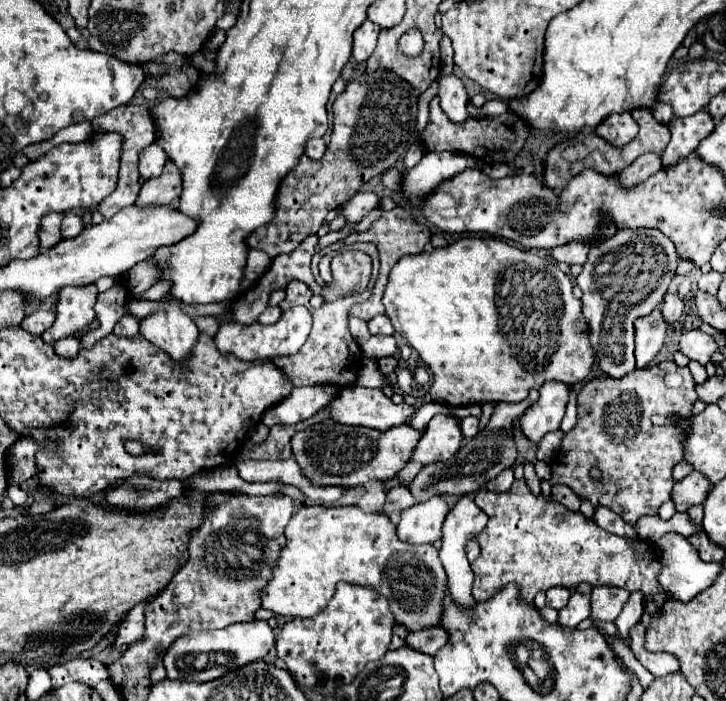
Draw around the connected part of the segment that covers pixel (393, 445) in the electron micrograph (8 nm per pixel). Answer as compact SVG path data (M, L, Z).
M321 421L301 433L295 433L291 445L301 471L311 483L357 487L371 479L393 479L409 463L421 435L421 431L407 423L391 427L389 431L373 431L367 427L339 427L337 423Z

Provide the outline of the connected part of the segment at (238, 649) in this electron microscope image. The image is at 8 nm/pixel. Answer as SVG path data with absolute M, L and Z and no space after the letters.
M267 621L237 623L237 625L231 625L229 629L195 631L195 633L183 635L169 647L169 651L163 657L163 665L167 669L169 679L207 683L227 675L229 671L245 667L253 661L263 661L263 657L271 651L273 645L275 645L275 635L273 635L273 629L267 625Z

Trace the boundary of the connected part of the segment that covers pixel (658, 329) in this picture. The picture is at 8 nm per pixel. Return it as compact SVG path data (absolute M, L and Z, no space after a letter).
M653 311L647 317L641 317L633 323L635 327L635 359L637 367L647 367L653 357L663 347L663 339L667 333L667 323L661 311Z

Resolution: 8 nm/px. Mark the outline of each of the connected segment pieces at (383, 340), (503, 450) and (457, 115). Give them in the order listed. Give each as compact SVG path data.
M373 335L369 341L361 345L365 359L381 359L381 357L393 357L397 353L397 345L393 337L385 335Z
M531 399L517 403L497 403L489 425L469 439L449 461L437 461L419 471L419 475L407 485L417 503L431 499L431 495L467 495L483 487L483 483L495 479L503 469L513 467L517 451L513 445L513 421L523 415L531 405Z
M441 73L439 75L439 99L441 109L451 121L465 121L469 117L467 113L467 101L469 95L461 83L461 79L455 73Z

